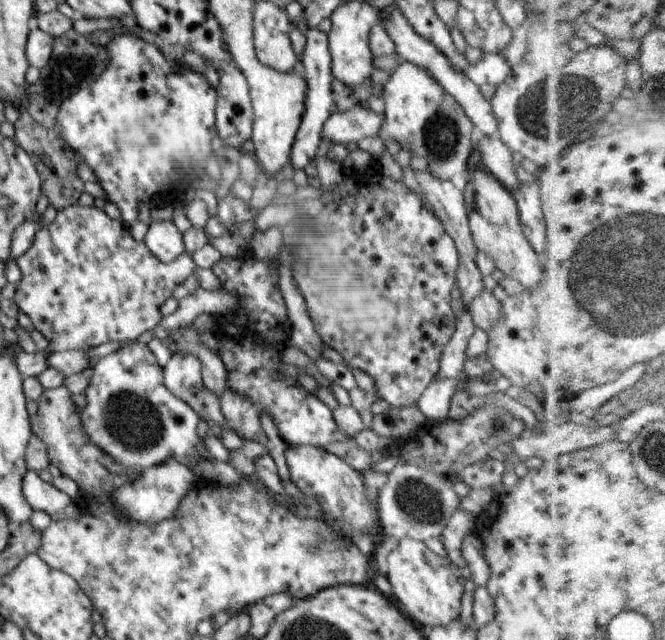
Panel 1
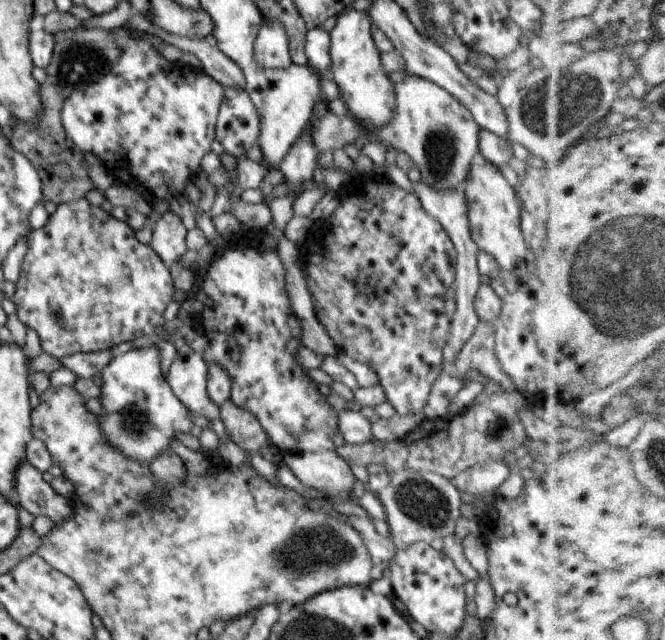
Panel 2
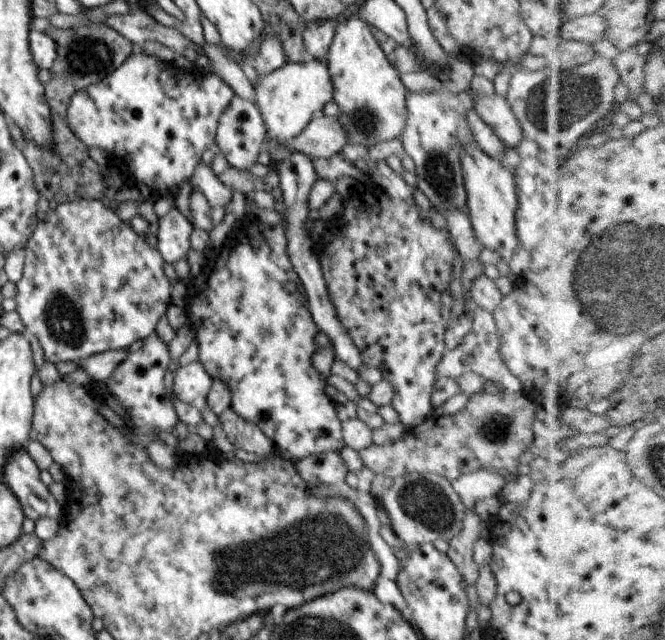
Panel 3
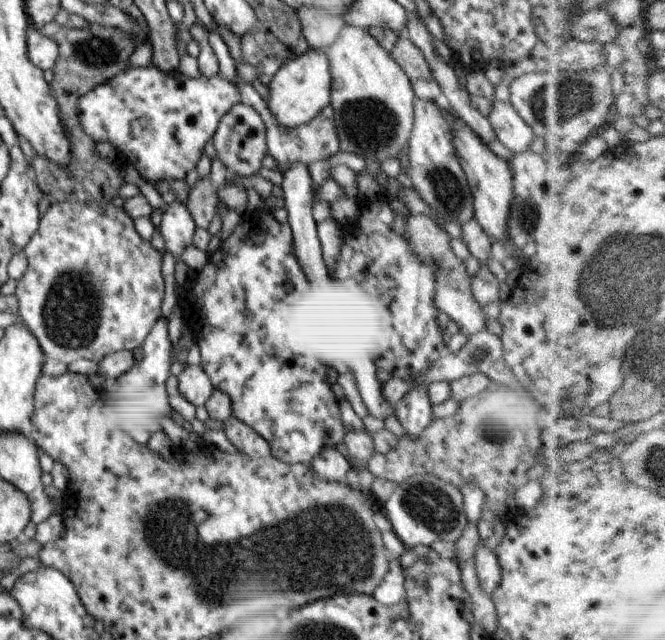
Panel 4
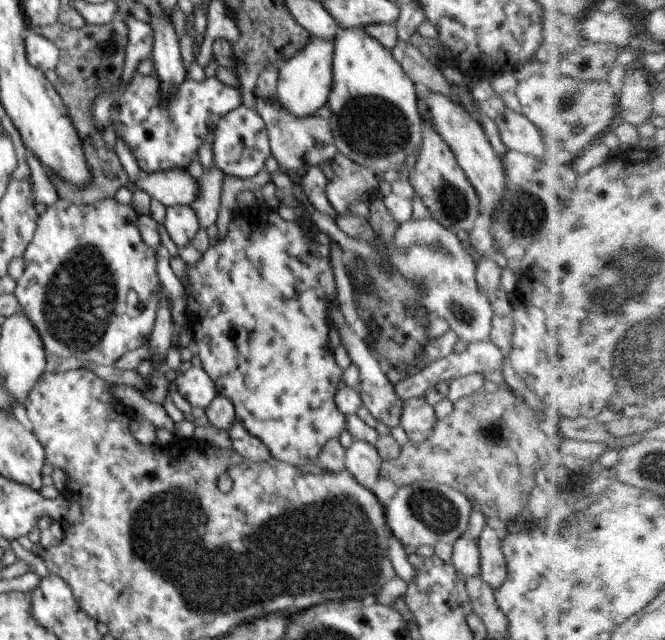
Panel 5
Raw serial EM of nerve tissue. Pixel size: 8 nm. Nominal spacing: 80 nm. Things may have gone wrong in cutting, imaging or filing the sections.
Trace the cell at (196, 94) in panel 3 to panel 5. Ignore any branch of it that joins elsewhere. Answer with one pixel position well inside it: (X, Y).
(165, 133)

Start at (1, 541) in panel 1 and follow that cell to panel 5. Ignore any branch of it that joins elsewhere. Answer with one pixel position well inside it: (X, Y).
(15, 509)

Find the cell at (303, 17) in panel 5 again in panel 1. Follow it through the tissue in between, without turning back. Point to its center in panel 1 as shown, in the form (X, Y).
(318, 62)

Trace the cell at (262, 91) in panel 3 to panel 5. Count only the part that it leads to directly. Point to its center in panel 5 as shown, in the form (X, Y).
(305, 81)

